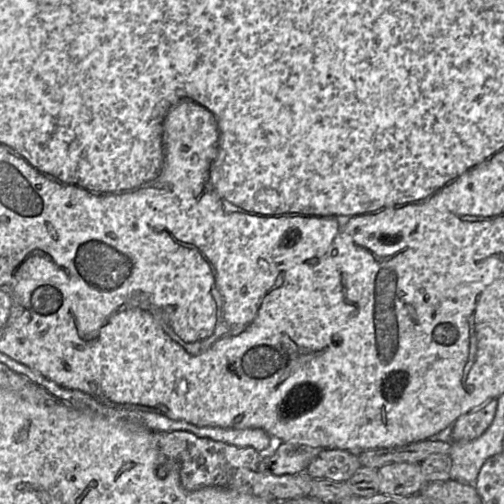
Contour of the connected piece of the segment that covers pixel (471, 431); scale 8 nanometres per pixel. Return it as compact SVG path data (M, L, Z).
M492 399L461 415L452 425L450 443L471 441L480 437L491 425L497 403L497 399Z

